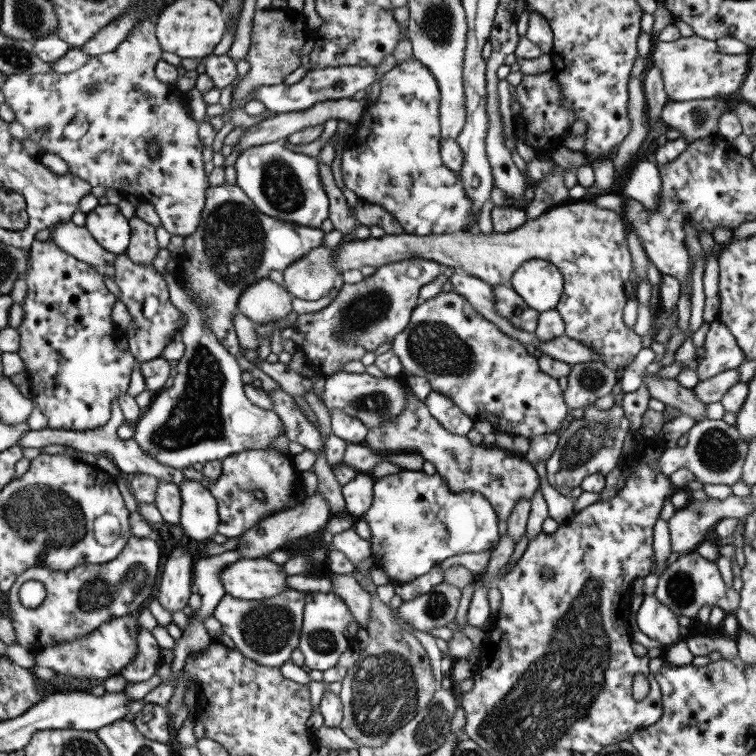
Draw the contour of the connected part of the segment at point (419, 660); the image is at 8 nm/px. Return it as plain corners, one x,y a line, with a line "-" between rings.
367,556
361,564
356,564
351,572
353,579
371,595
365,628
369,642
363,651
357,650
357,662
341,679
338,694
342,704
342,719
338,727
357,747
381,746
394,730
409,722
417,711
427,705
435,692
435,676
425,650
411,633
397,625
389,605
377,599
376,585
370,576
372,566
374,562

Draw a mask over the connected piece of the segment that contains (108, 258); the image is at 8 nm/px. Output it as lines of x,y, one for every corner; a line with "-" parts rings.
69,220
50,226
49,230
48,240
78,261
96,269
102,269
106,262
113,264
115,255
101,248
84,226
77,226

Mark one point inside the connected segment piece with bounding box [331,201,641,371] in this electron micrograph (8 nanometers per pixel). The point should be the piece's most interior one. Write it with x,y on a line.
587,244

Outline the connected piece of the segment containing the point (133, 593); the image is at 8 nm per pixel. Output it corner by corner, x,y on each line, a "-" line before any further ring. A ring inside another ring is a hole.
130,535
121,552
112,561
100,565
77,565
67,571
42,565
27,567
17,575
6,593
7,618
15,629
16,644
37,653
45,647
88,636
107,619
135,612
137,606
151,596
157,566
159,547
153,537
-
28,580
41,582
46,592
43,602
33,609
23,607
17,596
21,584

